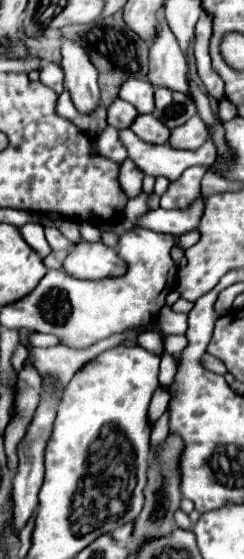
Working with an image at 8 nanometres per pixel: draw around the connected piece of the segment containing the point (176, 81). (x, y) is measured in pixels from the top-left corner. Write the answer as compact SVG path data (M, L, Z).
M160 18L160 32L156 32L156 40L150 46L148 80L154 86L166 86L170 90L188 94L186 70L186 60L176 42L176 36L172 34L166 18Z

